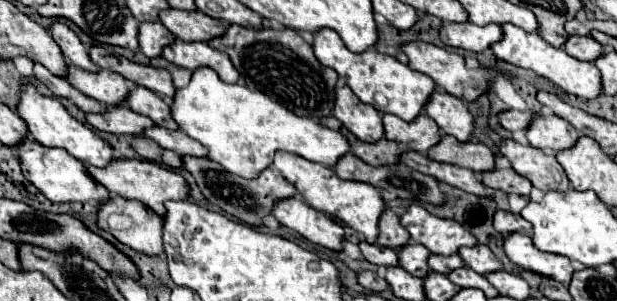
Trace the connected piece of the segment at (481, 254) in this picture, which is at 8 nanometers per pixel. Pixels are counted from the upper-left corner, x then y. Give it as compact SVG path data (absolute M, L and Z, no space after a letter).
M477 243L475 247L461 247L459 255L465 261L465 265L471 267L473 271L477 271L479 275L503 269L499 259L491 253L491 249L487 245L481 245L481 243Z

